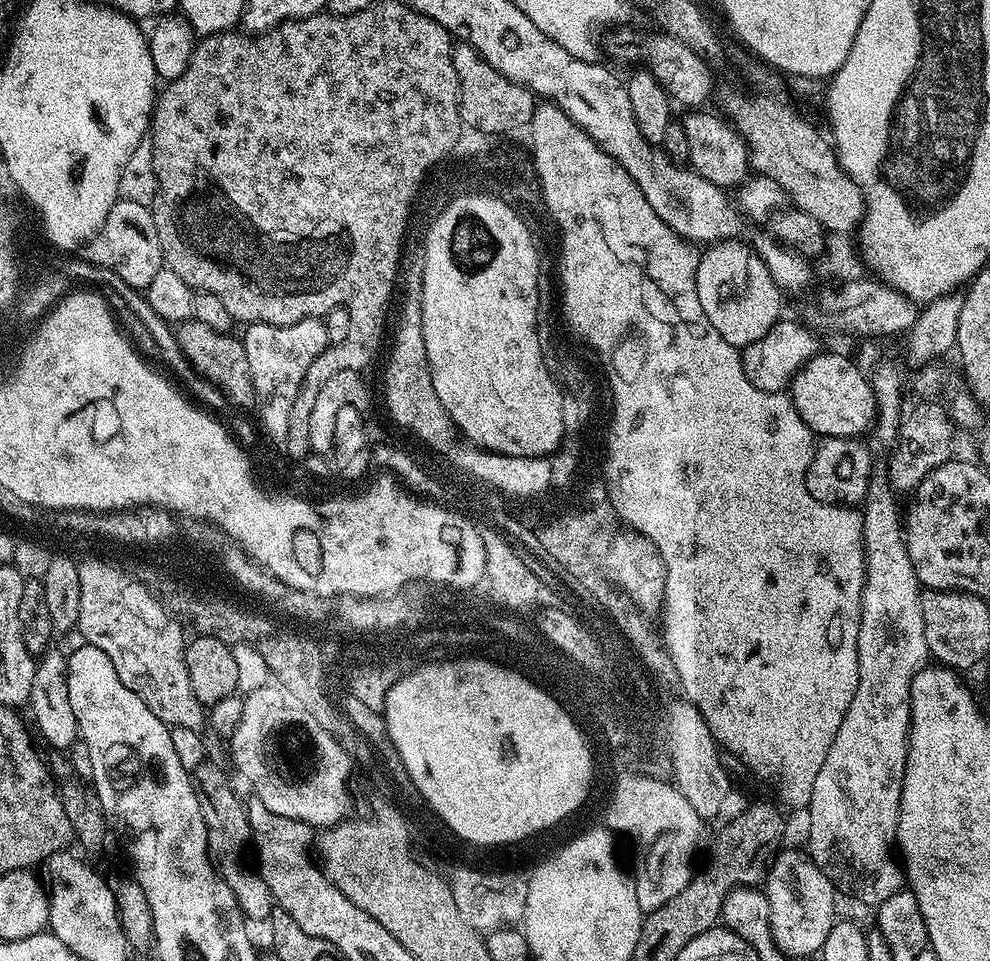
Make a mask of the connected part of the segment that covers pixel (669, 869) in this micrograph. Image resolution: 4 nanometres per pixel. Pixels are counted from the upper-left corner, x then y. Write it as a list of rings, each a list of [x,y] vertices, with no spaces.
[[[626,779],[620,782],[615,803],[611,810],[612,824],[627,828],[636,838],[639,849],[639,875],[636,877],[636,893],[640,911],[647,914],[658,910],[692,877],[692,855],[700,844],[700,831],[705,821],[686,802],[679,788],[665,788],[651,780]]]

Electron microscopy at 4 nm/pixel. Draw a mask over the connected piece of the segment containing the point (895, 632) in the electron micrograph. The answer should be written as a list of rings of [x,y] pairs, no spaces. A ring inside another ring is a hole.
[[[884,474],[873,475],[868,484],[868,493],[862,501],[864,517],[864,589],[860,595],[860,625],[858,626],[858,690],[854,690],[854,698],[842,718],[842,726],[838,726],[838,734],[830,746],[830,754],[826,754],[826,762],[822,762],[822,770],[818,770],[818,778],[814,778],[814,790],[810,794],[810,802],[806,805],[809,820],[809,836],[806,851],[810,859],[826,874],[826,878],[836,887],[841,897],[849,896],[860,904],[880,905],[886,898],[899,892],[906,884],[901,861],[898,859],[896,842],[896,827],[900,817],[900,799],[902,798],[902,782],[906,770],[906,754],[908,753],[908,727],[910,726],[910,686],[914,674],[929,663],[926,634],[923,633],[923,614],[920,605],[922,585],[916,577],[914,562],[910,562],[910,554],[904,545],[905,529],[902,527],[902,512],[896,506],[897,497],[894,495],[888,477]]]

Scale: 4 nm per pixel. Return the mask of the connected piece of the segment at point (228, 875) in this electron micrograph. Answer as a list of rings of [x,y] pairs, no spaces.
[[[205,762],[191,773],[192,788],[196,791],[198,806],[202,810],[202,822],[206,826],[208,856],[216,865],[217,872],[230,886],[241,912],[249,921],[267,921],[272,915],[274,901],[266,882],[255,871],[240,864],[244,860],[244,851],[252,844],[252,831],[248,821],[248,809],[243,799],[236,797],[234,789],[228,785],[228,776],[216,764]]]

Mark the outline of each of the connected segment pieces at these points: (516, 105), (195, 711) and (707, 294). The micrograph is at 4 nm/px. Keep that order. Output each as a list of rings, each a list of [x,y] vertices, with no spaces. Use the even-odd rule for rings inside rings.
[[[467,42],[457,43],[452,57],[460,83],[460,118],[467,127],[469,124],[480,132],[512,132],[523,124],[524,127],[531,125],[538,100],[529,88],[494,70]]]
[[[82,560],[79,563],[79,622],[76,630],[82,634],[85,643],[106,654],[118,678],[142,698],[159,721],[169,728],[204,730],[207,715],[194,696],[184,660],[185,631],[173,622],[144,585],[104,560]]]
[[[717,242],[707,245],[699,253],[697,292],[706,316],[710,318],[710,326],[714,326],[714,330],[718,330],[718,334],[722,334],[726,342],[742,350],[750,342],[758,342],[758,338],[762,338],[762,334],[766,334],[766,330],[770,330],[770,326],[774,326],[781,319],[782,289],[776,285],[774,278],[770,278],[770,270],[766,270],[764,259],[754,250],[753,245],[736,243],[740,242]]]

